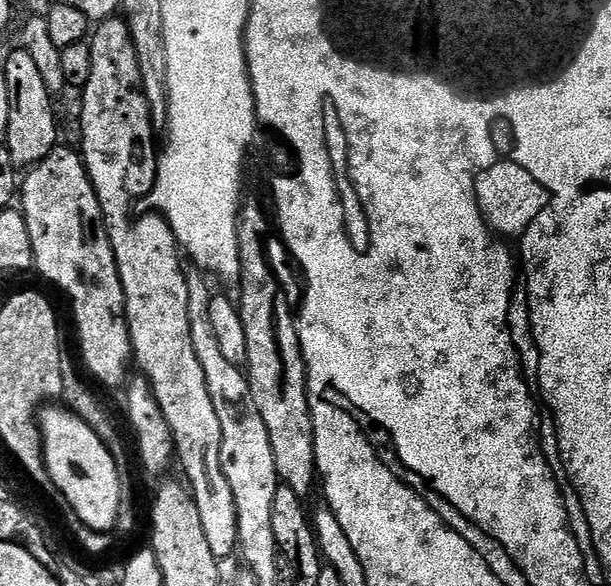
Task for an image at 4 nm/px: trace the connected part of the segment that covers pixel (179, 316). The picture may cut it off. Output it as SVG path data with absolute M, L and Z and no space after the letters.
M112 16L105 22L100 22L94 27L93 33L90 35L91 51L93 52L93 72L89 72L89 84L82 87L83 94L83 115L79 118L79 126L83 129L83 146L81 145L81 153L83 163L87 166L87 171L91 177L91 183L95 189L95 195L99 201L99 207L103 210L103 224L107 228L107 235L111 237L111 247L115 253L115 263L119 269L119 279L123 285L123 295L125 296L125 304L127 305L127 327L131 333L131 353L137 366L140 366L142 377L146 378L151 383L151 390L157 396L157 400L161 404L161 412L165 416L165 420L169 424L171 434L175 438L175 452L177 455L178 465L183 465L183 470L187 473L185 477L186 485L191 491L192 498L197 504L197 512L201 512L201 528L205 528L205 540L209 540L209 549L213 551L213 556L220 560L226 560L230 554L236 553L239 545L239 537L237 536L237 508L233 504L233 492L229 489L229 480L225 480L225 472L221 472L221 422L217 420L217 408L213 408L213 400L209 400L209 388L205 384L205 372L201 372L201 364L197 361L197 352L193 352L193 340L189 336L189 292L187 291L187 282L185 268L179 264L181 259L181 250L175 241L175 234L171 230L171 225L167 219L158 212L150 212L144 218L139 218L136 222L131 222L131 218L127 215L127 205L130 202L135 202L138 198L143 198L152 193L155 189L155 173L159 167L157 157L157 138L155 142L155 132L151 121L151 109L147 107L147 98L143 94L143 81L141 80L141 68L137 64L137 52L133 48L133 40L129 36L129 28L122 17Z

